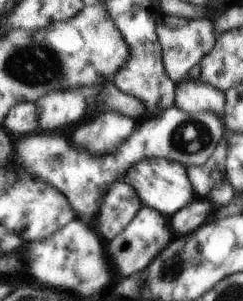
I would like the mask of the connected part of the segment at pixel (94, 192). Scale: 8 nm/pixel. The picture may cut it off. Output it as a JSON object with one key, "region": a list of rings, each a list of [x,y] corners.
{"region":[[[173,106],[156,117],[144,111],[135,121],[134,133],[112,153],[98,155],[64,135],[60,137],[58,133],[42,133],[16,143],[16,163],[22,165],[20,169],[40,177],[42,183],[50,183],[60,189],[60,193],[64,193],[74,207],[77,219],[95,226],[108,193],[119,181],[125,181],[126,173],[130,173],[130,169],[134,169],[141,161],[162,158],[176,161],[187,169],[200,166],[213,156],[223,135],[220,119],[210,111],[190,114]]]}

